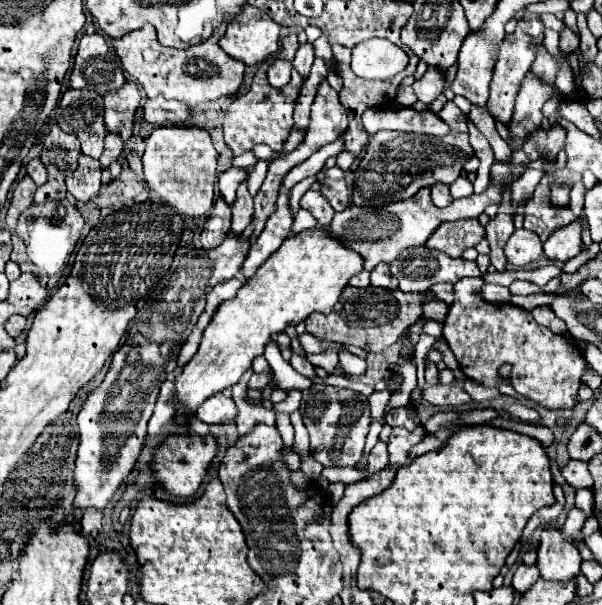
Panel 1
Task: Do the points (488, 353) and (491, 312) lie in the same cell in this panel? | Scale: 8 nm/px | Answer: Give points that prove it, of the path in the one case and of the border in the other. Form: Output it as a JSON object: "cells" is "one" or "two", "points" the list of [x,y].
{"cells":"one","points":[[496,348]]}

